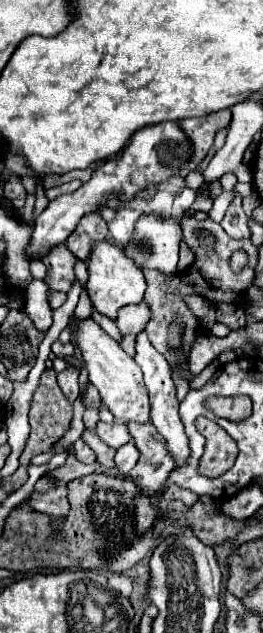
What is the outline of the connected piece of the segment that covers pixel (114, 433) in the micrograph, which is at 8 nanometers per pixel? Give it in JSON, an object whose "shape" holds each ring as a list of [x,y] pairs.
{"shape":[[[114,420],[114,422],[110,422],[110,424],[98,422],[96,434],[100,436],[102,442],[106,442],[106,444],[112,446],[112,448],[120,448],[122,444],[126,444],[126,442],[132,440],[132,436],[130,436],[130,432],[128,432],[128,426],[122,424],[122,422],[118,422],[118,420]]]}

